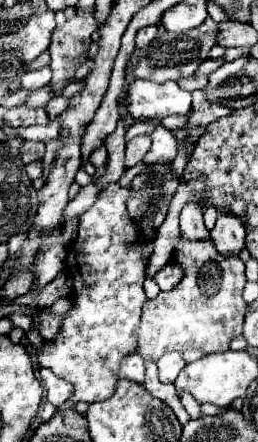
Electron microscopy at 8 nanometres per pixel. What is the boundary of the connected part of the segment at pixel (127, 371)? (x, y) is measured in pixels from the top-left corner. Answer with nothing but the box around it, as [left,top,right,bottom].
[118,352,144,384]

